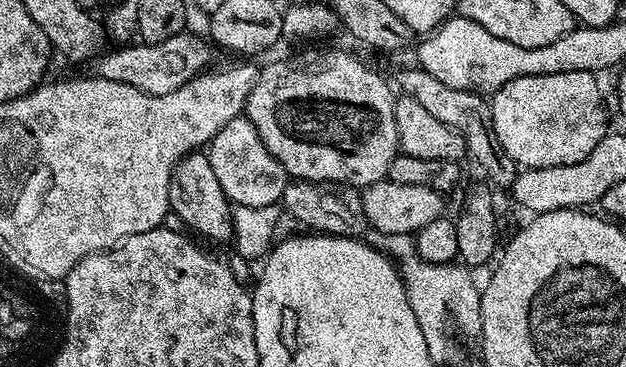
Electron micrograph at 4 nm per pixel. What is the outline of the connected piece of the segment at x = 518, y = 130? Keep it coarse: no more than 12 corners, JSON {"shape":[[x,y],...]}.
{"shape":[[592,72],[521,76],[493,128],[522,168],[584,162],[608,135]]}

